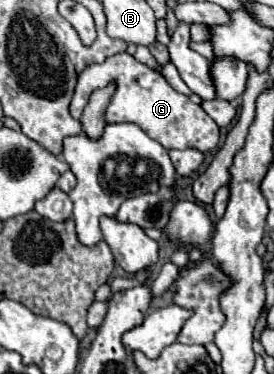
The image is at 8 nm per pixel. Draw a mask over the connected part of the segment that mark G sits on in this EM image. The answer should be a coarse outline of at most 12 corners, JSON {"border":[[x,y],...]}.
{"border":[[128,52],[78,74],[80,118],[118,82],[108,124],[132,122],[164,148],[212,152],[220,128]]}

